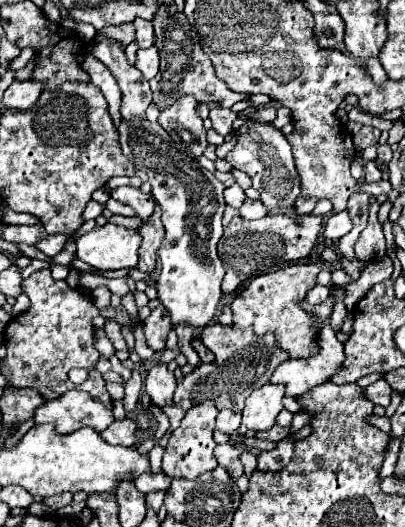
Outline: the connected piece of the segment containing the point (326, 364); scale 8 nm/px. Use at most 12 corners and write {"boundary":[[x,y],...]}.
{"boundary":[[330,318],[320,330],[320,352],[282,362],[270,376],[286,396],[300,396],[330,380],[344,360]]}

